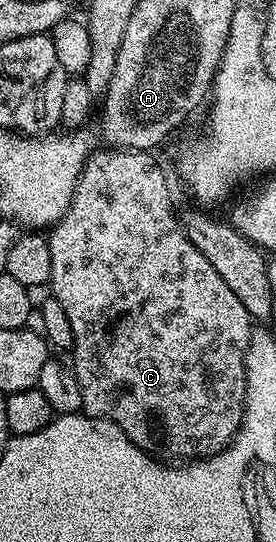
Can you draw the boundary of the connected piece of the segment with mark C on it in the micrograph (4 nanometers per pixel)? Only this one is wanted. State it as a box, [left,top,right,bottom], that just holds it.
[49,149,252,460]

